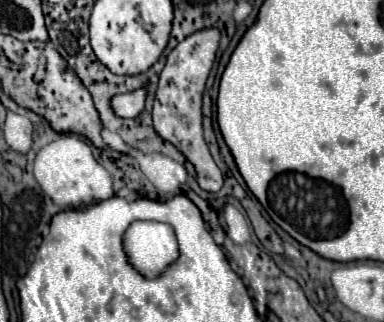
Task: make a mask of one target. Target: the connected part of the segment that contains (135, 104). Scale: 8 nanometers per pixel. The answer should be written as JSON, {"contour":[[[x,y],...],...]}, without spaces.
{"contour":[[[140,88],[136,92],[112,96],[110,106],[112,106],[112,112],[120,118],[136,118],[144,110],[144,98],[146,98],[146,90]]]}

